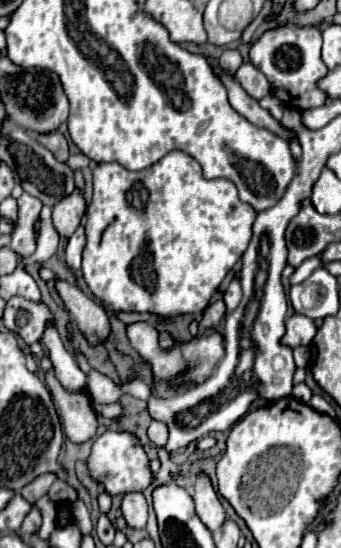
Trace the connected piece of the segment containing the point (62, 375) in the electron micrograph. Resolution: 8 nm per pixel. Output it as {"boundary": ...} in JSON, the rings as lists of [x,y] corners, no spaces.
{"boundary":[[[47,324],[45,332],[43,332],[43,338],[41,338],[41,344],[49,350],[57,380],[69,392],[81,390],[85,386],[85,382],[87,382],[87,376],[79,370],[75,358],[65,350],[65,346],[63,346],[63,342],[59,338],[59,332],[57,332],[57,328],[53,324]]]}

